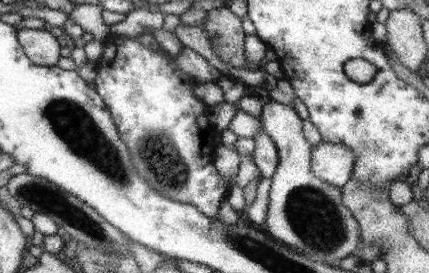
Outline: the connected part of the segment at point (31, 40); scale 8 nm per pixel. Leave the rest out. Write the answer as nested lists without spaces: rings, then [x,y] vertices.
[[[22,29],[18,30],[16,38],[33,64],[48,68],[59,62],[61,45],[53,34],[45,30]]]

